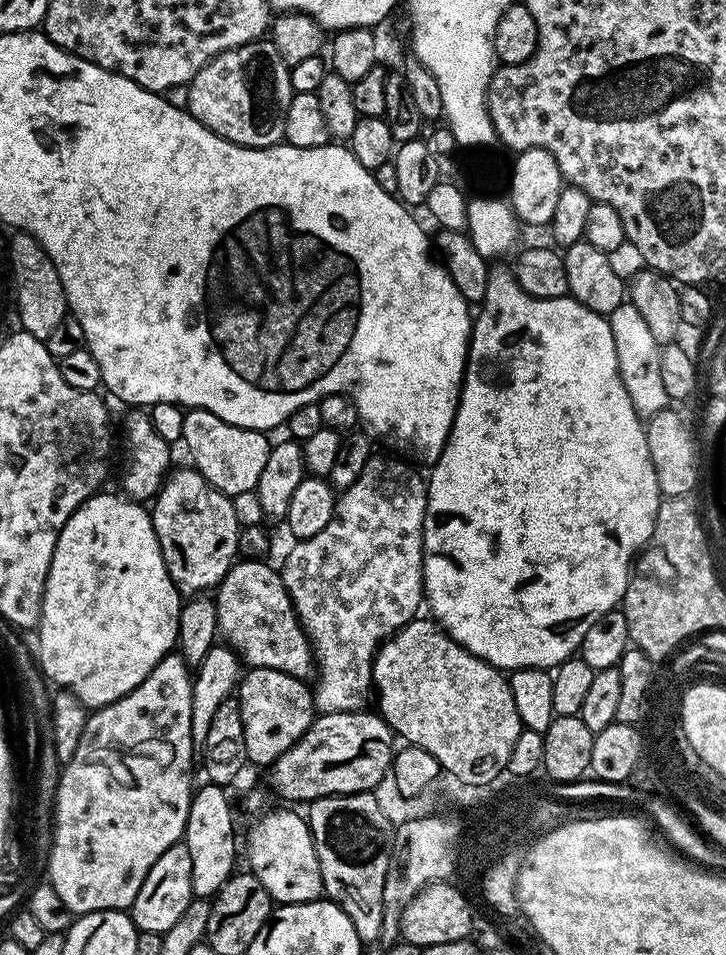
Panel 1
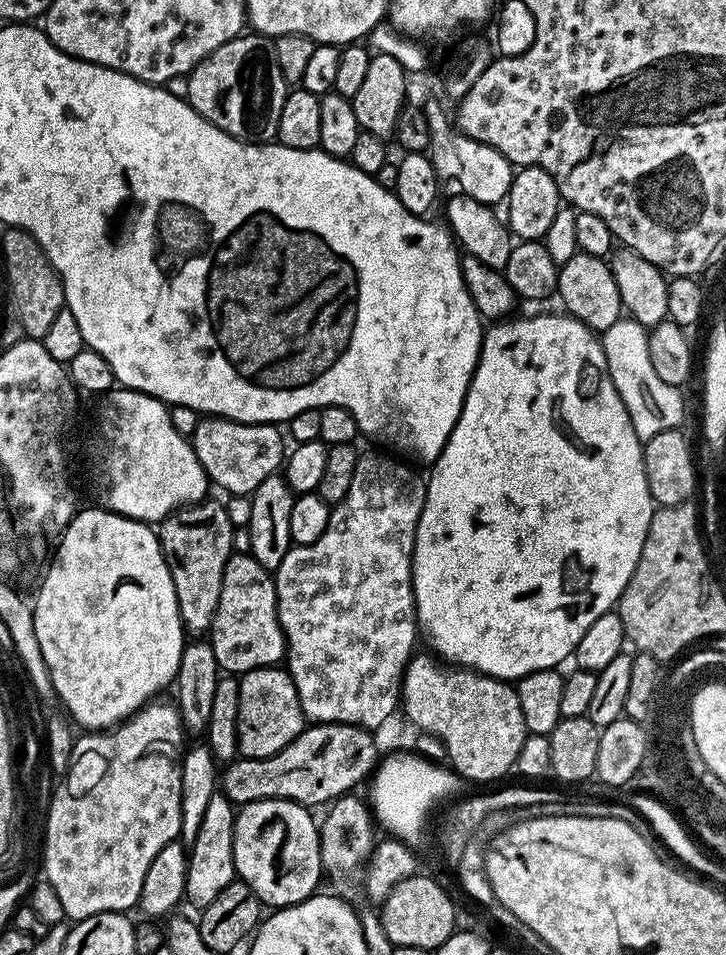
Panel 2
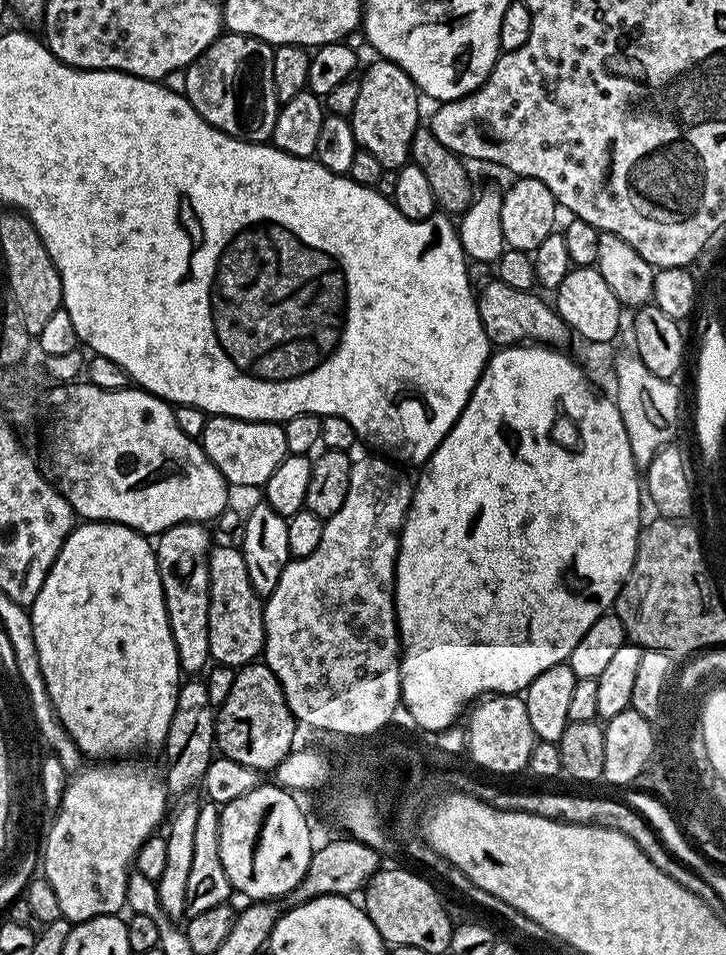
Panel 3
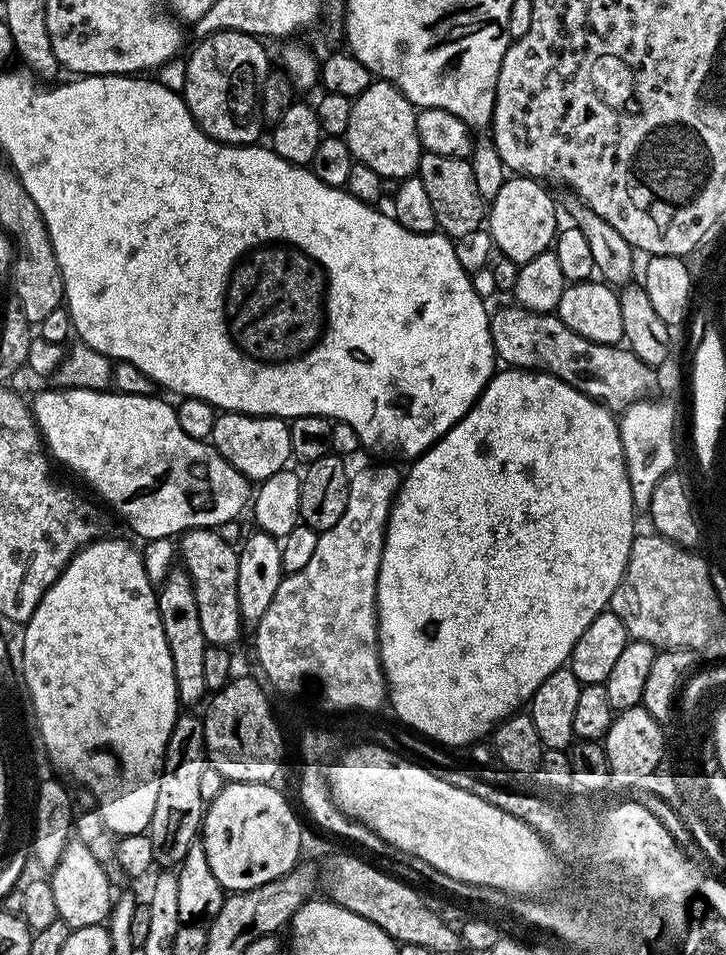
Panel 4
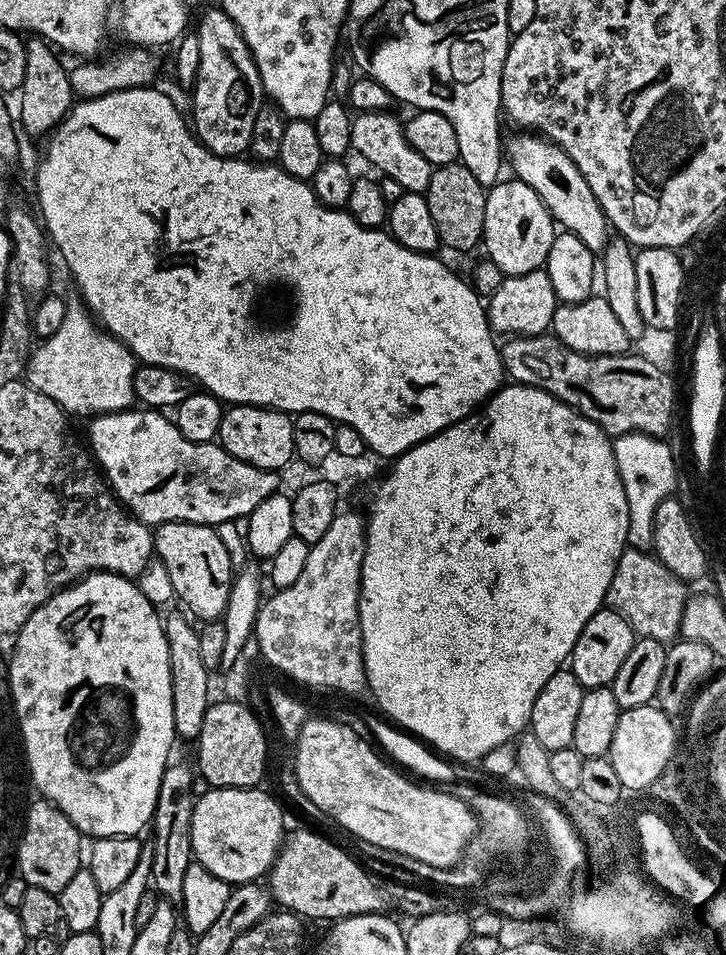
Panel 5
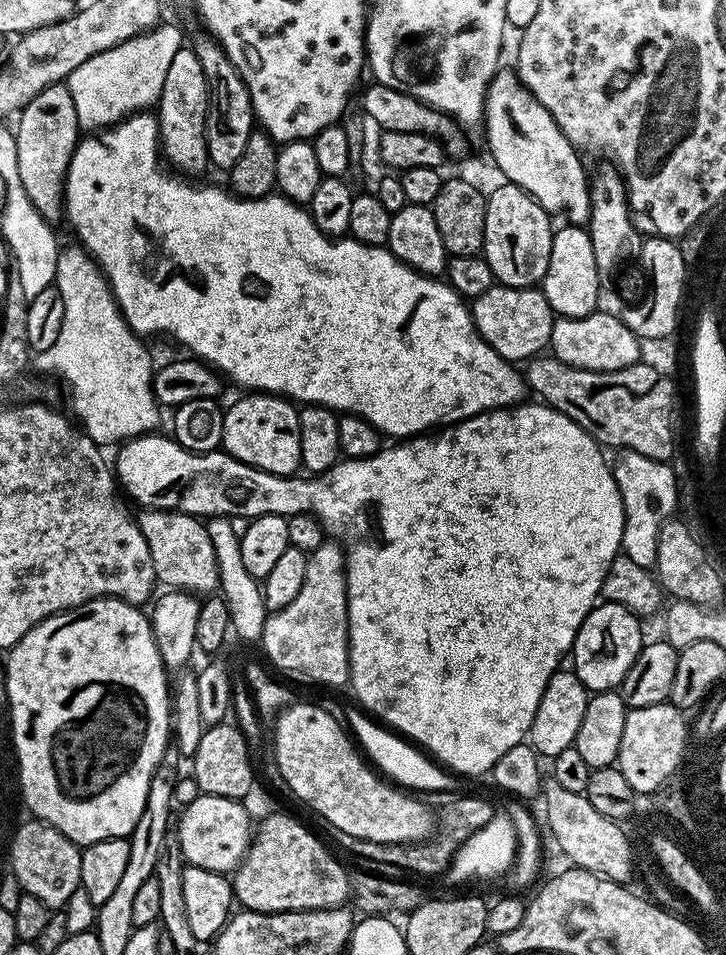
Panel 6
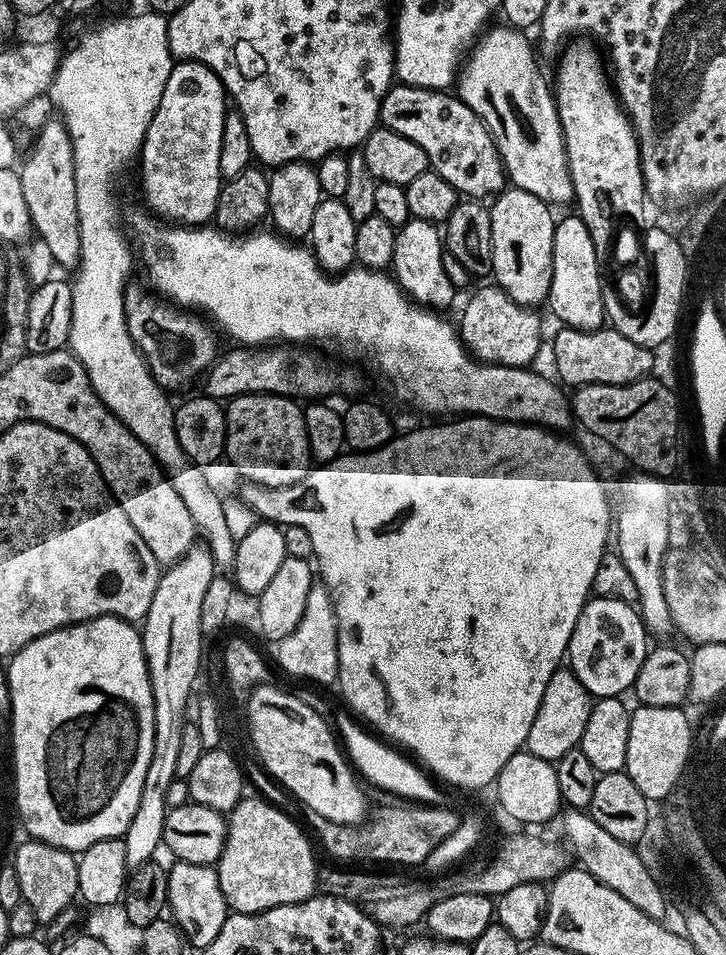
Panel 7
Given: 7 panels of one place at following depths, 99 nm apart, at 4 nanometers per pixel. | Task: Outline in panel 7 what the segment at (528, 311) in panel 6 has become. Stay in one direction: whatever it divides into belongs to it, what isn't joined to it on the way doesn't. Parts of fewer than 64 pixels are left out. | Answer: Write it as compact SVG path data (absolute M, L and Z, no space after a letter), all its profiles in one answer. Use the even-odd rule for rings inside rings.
M499 286L480 288L464 304L458 331L464 347L477 360L507 368L527 368L540 352L540 320L531 307L514 302Z

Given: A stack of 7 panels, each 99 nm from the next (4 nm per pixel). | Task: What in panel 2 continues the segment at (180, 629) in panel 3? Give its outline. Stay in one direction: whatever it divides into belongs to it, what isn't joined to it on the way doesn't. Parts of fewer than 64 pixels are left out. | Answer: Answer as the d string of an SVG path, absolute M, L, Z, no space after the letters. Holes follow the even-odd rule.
M208 503L189 504L178 509L167 516L158 528L160 548L164 551L170 578L174 582L174 594L178 598L180 621L188 634L204 634L211 629L212 619L218 610L218 594L222 594L222 574L226 562L234 554L234 529L224 504Z

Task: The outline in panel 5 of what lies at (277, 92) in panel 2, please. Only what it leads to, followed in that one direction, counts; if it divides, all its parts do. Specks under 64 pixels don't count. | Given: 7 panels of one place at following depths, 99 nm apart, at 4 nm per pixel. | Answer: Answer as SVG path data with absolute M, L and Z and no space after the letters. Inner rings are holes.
M213 6L213 8L206 9L200 16L200 25L198 25L197 28L194 28L194 34L198 38L198 74L196 75L195 84L191 85L190 88L190 92L192 92L192 116L190 112L191 127L195 131L197 140L199 140L202 144L205 144L207 148L215 154L215 156L234 156L237 158L243 157L252 147L254 117L257 116L260 105L265 103L266 100L264 87L260 81L260 75L258 74L258 66L254 62L254 58L250 54L250 50L246 46L246 42L238 30L238 26L227 16L223 8Z

